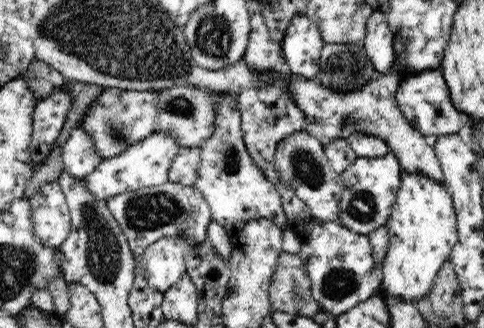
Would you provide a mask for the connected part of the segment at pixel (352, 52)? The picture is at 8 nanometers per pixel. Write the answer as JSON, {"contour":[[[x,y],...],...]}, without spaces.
{"contour":[[[362,43],[324,44],[319,63],[316,79],[338,93],[362,88],[376,72]]]}

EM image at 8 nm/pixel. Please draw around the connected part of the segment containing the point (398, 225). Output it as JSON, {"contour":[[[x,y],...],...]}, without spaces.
{"contour":[[[420,171],[402,172],[400,182],[386,224],[391,242],[382,262],[379,295],[394,296],[415,303],[432,290],[440,268],[449,261],[450,254],[458,243],[459,235],[452,195],[445,185]]]}

